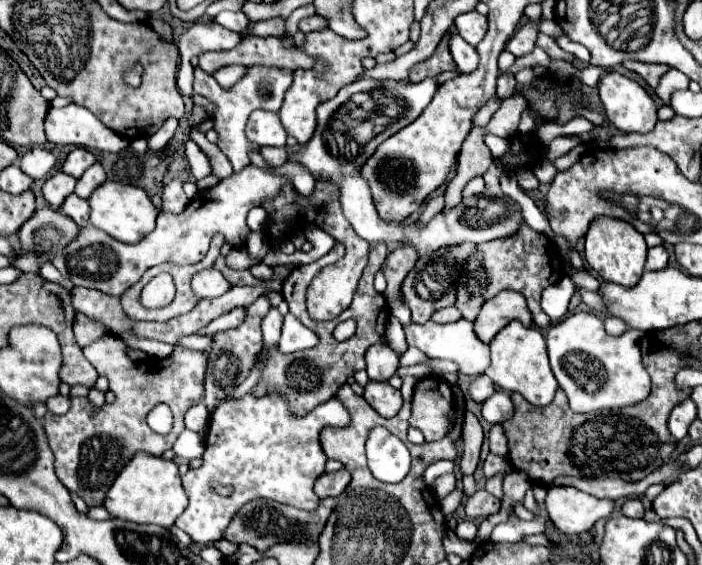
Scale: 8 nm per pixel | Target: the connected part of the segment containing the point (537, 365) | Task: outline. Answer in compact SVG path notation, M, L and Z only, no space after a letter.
M514 320L492 338L490 350L492 350L492 362L486 368L486 376L498 388L506 392L520 392L534 406L546 406L552 402L558 386L548 364L546 340L536 328L526 328L518 320Z

